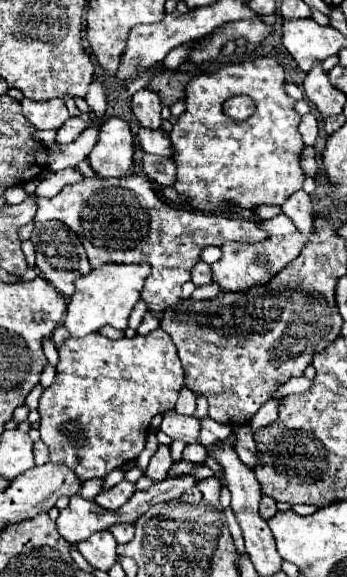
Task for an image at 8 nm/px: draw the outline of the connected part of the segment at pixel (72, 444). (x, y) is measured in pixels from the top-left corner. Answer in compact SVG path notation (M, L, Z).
M162 329L148 335L136 335L134 339L110 341L100 333L86 335L82 339L66 339L60 349L60 363L56 367L54 383L44 389L40 397L40 435L50 449L50 461L70 467L80 481L104 477L108 471L134 461L144 449L150 419L162 409L172 409L178 391L184 383L184 369L172 337Z

